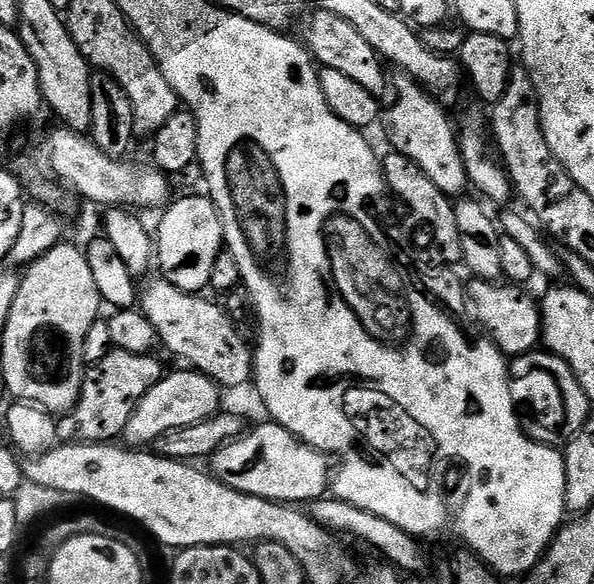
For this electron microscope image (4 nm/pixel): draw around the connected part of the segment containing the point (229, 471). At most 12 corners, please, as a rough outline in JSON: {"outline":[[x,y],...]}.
{"outline":[[282,424],[214,452],[243,494],[305,506],[331,488],[330,457]]}

